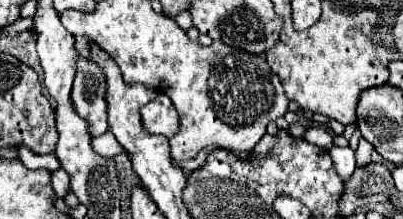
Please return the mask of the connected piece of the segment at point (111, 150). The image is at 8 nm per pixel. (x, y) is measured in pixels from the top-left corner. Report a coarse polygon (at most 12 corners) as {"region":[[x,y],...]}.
{"region":[[110,131],[93,138],[93,149],[103,157],[123,151]]}

